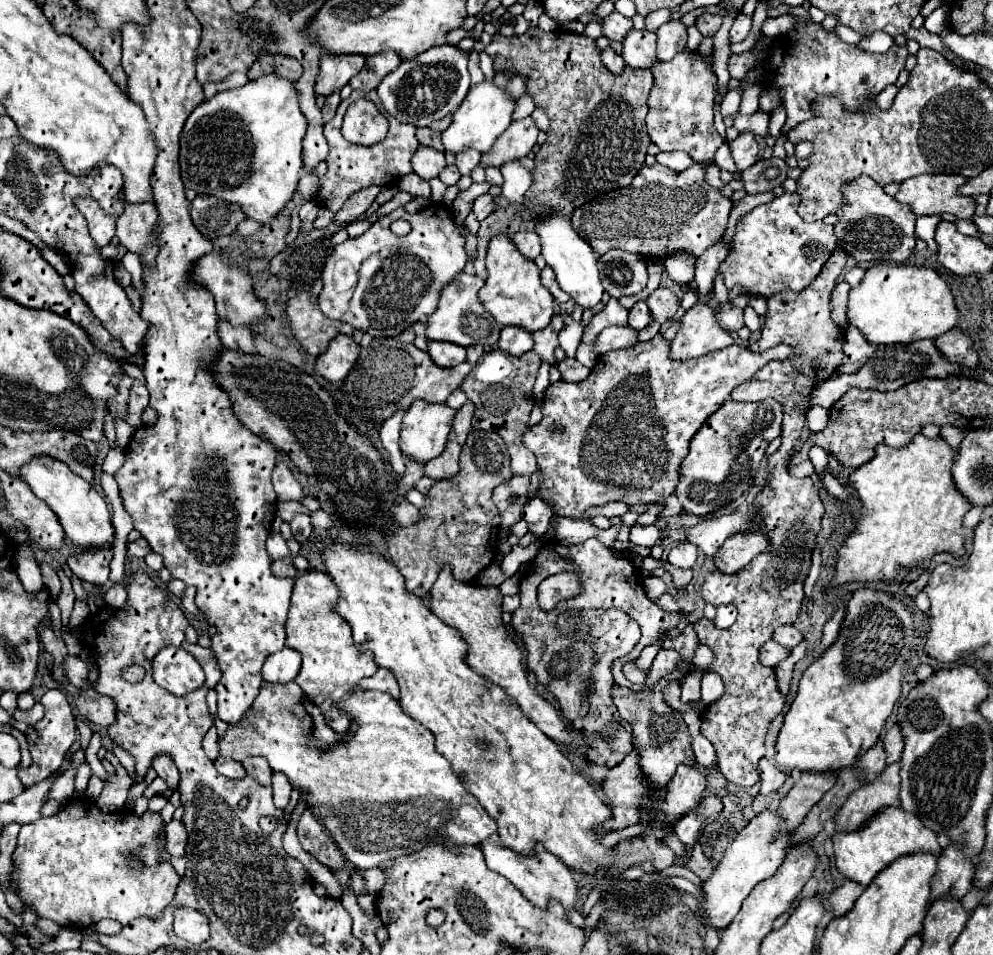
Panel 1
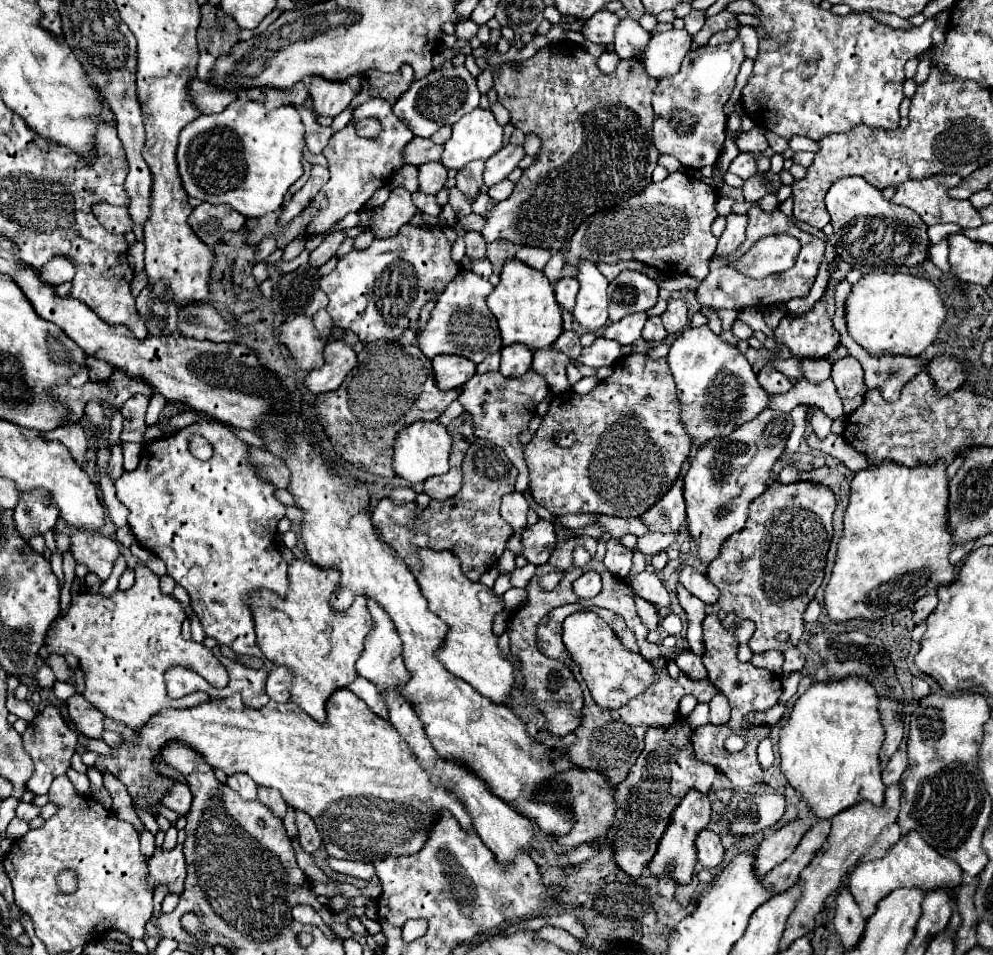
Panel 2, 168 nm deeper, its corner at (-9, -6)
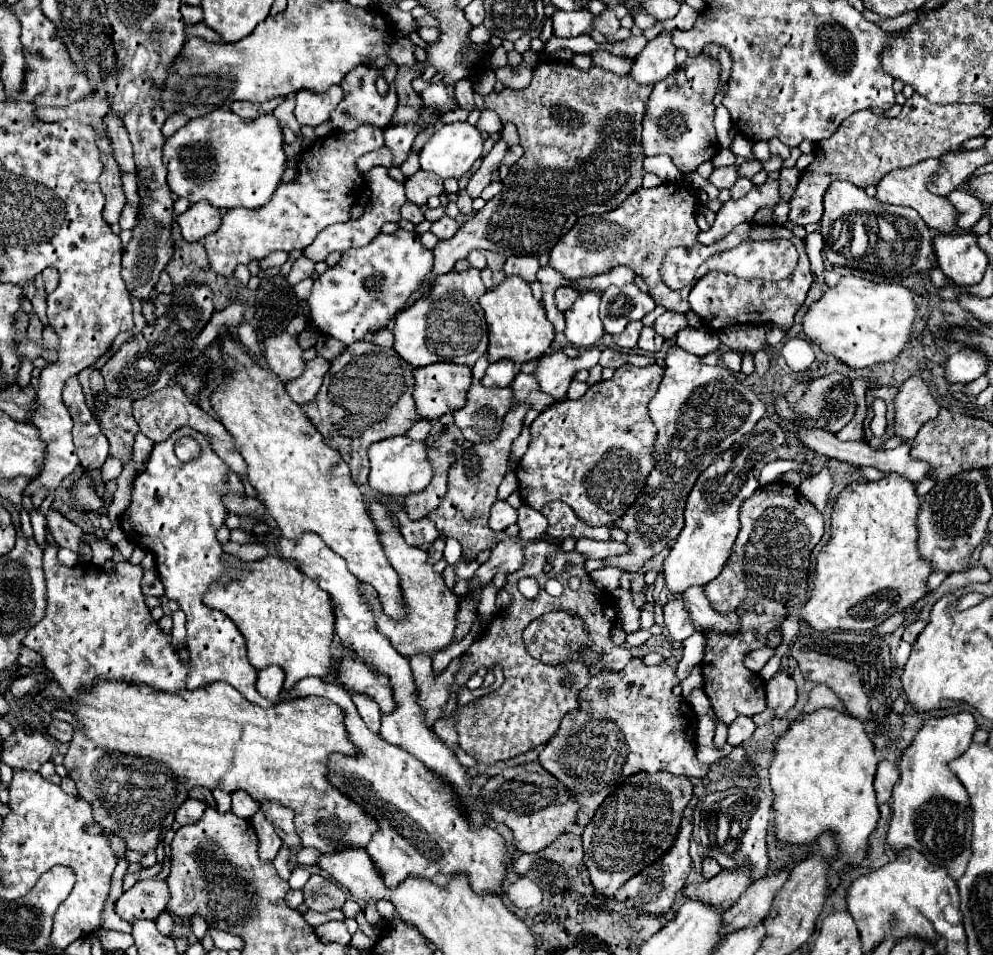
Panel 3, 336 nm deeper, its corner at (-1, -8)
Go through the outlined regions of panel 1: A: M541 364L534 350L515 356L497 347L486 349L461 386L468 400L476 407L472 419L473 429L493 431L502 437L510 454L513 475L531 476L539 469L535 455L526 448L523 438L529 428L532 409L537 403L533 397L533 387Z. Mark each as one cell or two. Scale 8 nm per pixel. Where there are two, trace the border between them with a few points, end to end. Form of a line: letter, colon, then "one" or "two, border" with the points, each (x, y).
A: one

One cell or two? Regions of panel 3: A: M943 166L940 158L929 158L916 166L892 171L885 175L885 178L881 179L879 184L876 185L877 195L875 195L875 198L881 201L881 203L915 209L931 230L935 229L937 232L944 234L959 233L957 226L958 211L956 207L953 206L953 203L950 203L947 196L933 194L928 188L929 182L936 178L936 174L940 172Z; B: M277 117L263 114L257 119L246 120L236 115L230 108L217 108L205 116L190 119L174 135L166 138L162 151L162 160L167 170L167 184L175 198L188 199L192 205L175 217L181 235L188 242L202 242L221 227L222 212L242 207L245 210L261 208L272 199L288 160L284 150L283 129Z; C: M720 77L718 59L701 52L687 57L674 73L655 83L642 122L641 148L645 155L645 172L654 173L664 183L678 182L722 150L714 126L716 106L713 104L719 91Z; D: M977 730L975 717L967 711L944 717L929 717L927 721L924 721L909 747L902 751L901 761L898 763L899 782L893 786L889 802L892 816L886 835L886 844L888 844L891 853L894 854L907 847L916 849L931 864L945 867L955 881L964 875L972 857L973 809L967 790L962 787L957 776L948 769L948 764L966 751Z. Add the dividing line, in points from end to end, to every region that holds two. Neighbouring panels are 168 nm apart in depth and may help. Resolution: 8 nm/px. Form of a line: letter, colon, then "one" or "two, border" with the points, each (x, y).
A: one
B: two, border (192, 204), (203, 199), (222, 211)
C: two, border (645, 158), (647, 156), (665, 154), (683, 175)
D: one

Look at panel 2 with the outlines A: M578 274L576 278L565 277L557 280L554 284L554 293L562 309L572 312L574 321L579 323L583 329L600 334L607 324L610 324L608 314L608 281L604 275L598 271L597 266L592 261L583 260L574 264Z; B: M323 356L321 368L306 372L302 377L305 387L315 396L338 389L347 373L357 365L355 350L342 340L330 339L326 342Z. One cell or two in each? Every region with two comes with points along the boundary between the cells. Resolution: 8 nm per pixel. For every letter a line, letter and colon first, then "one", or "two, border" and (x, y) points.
A: two, border (576, 277), (579, 287), (574, 306), (571, 309), (572, 311)
B: one

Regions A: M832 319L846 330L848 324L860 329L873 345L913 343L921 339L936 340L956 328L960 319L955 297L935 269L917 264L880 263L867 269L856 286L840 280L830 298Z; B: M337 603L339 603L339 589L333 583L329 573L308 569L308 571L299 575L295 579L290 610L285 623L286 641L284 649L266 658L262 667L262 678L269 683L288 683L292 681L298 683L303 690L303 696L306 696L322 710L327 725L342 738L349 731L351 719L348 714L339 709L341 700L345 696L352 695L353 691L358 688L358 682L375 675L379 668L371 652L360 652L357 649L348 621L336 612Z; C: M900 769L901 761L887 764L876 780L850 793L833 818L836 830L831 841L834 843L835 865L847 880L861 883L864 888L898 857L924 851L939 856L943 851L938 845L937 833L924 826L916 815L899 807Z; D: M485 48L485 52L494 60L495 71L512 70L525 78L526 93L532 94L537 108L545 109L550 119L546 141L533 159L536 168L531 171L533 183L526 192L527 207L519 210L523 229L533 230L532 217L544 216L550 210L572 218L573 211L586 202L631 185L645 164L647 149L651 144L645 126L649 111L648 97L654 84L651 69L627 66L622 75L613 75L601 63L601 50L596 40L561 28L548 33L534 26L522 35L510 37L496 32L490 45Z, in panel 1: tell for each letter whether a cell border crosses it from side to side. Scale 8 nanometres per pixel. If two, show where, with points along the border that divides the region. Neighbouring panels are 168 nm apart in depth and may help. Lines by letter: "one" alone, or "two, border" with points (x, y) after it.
A: two, border (853, 288), (849, 292), (847, 300), (846, 317), (848, 323)
B: two, border (285, 646), (295, 649), (300, 654), (301, 661), (295, 680)
C: two, border (898, 805), (892, 804), (881, 808), (857, 828), (847, 831), (836, 830)
D: one

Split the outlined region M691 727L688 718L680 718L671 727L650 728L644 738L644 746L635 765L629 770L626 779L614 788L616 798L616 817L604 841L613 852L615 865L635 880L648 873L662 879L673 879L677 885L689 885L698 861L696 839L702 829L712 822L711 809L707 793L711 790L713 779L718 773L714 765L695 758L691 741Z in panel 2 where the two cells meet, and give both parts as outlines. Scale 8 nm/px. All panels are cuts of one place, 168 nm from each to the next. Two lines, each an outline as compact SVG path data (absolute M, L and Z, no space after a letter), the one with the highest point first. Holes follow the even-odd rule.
M682 717L671 727L650 728L635 765L626 779L614 788L616 817L604 841L612 849L615 865L635 880L642 877L657 852L678 802L690 790L707 794L718 773L714 765L695 758L691 733L688 718Z
M690 790L681 802L678 802L677 809L674 810L673 818L669 822L669 826L659 841L657 852L651 859L649 866L646 867L645 873L653 875L658 879L666 877L673 879L677 885L689 885L698 861L696 839L698 833L702 829L708 828L712 822L711 809L714 805L710 804L707 794L699 793L697 790Z

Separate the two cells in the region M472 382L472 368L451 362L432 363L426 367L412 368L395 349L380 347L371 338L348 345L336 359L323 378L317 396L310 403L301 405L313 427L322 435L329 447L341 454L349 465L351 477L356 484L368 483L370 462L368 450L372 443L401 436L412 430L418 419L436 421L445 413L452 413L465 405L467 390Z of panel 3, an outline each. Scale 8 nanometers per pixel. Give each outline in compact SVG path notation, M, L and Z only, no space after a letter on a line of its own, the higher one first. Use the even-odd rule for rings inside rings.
M371 338L353 343L331 361L331 369L323 378L323 384L315 399L300 406L313 427L322 435L324 442L340 453L342 459L347 462L354 483L368 483L370 472L368 450L372 443L404 435L418 423L420 417L413 399L412 370L411 364L405 362L405 359L391 347L380 347Z
M451 362L432 363L426 367L414 368L412 378L417 414L421 419L436 421L445 413L452 413L465 405L466 393L472 382L472 368Z

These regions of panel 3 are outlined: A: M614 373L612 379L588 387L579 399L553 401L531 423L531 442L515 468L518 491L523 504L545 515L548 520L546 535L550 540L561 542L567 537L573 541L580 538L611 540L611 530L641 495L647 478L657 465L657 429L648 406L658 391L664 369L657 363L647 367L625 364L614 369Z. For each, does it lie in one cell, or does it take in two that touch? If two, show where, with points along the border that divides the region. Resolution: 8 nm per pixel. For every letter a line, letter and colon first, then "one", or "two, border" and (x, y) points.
A: two, border (540, 510), (552, 500), (560, 500), (588, 524), (616, 524)

